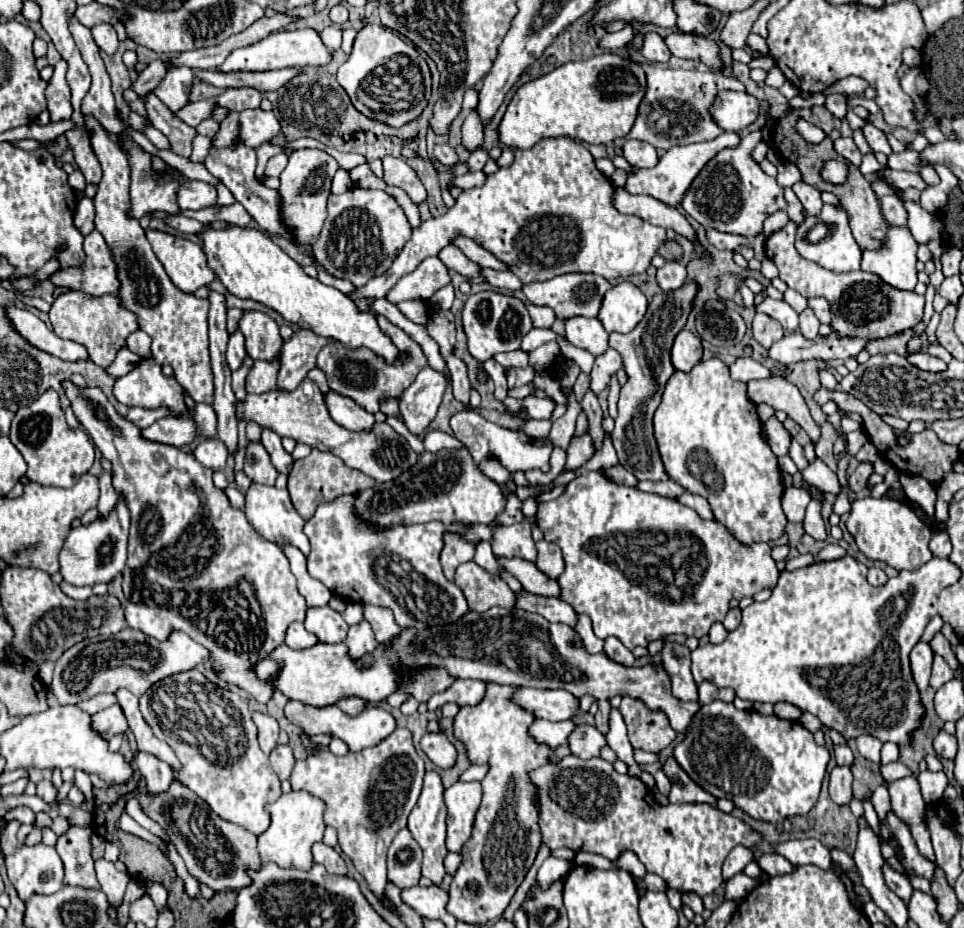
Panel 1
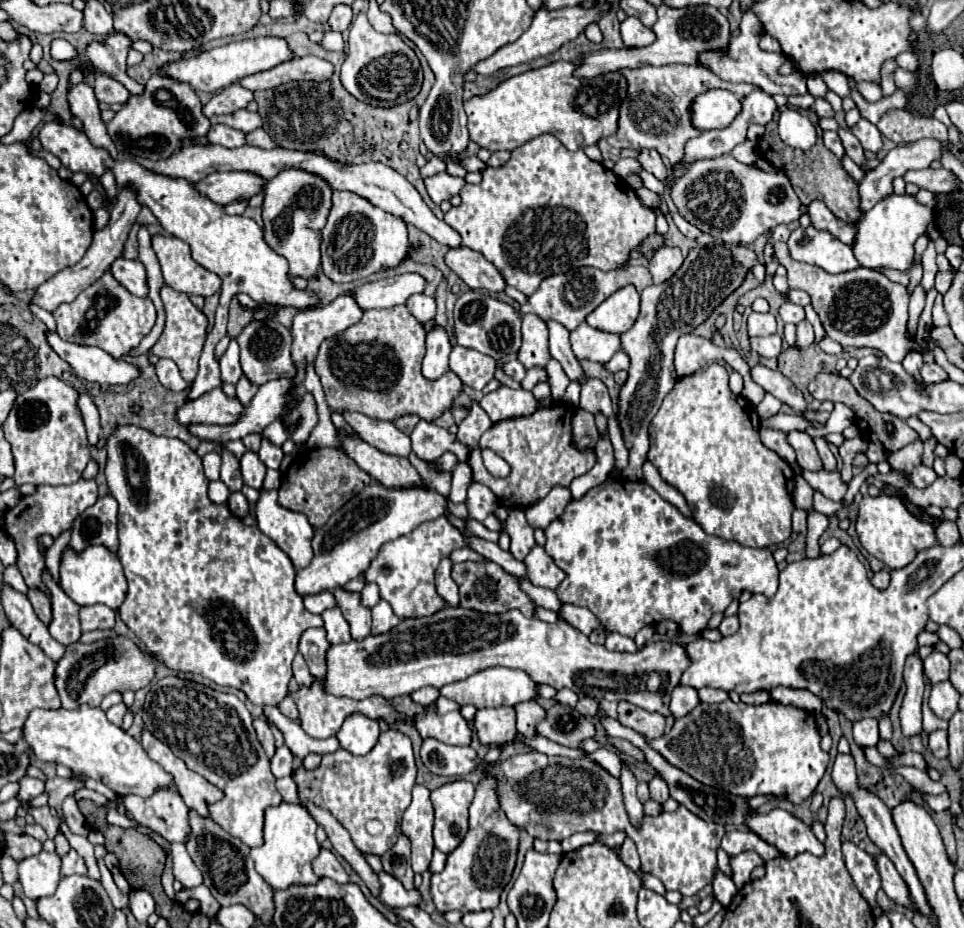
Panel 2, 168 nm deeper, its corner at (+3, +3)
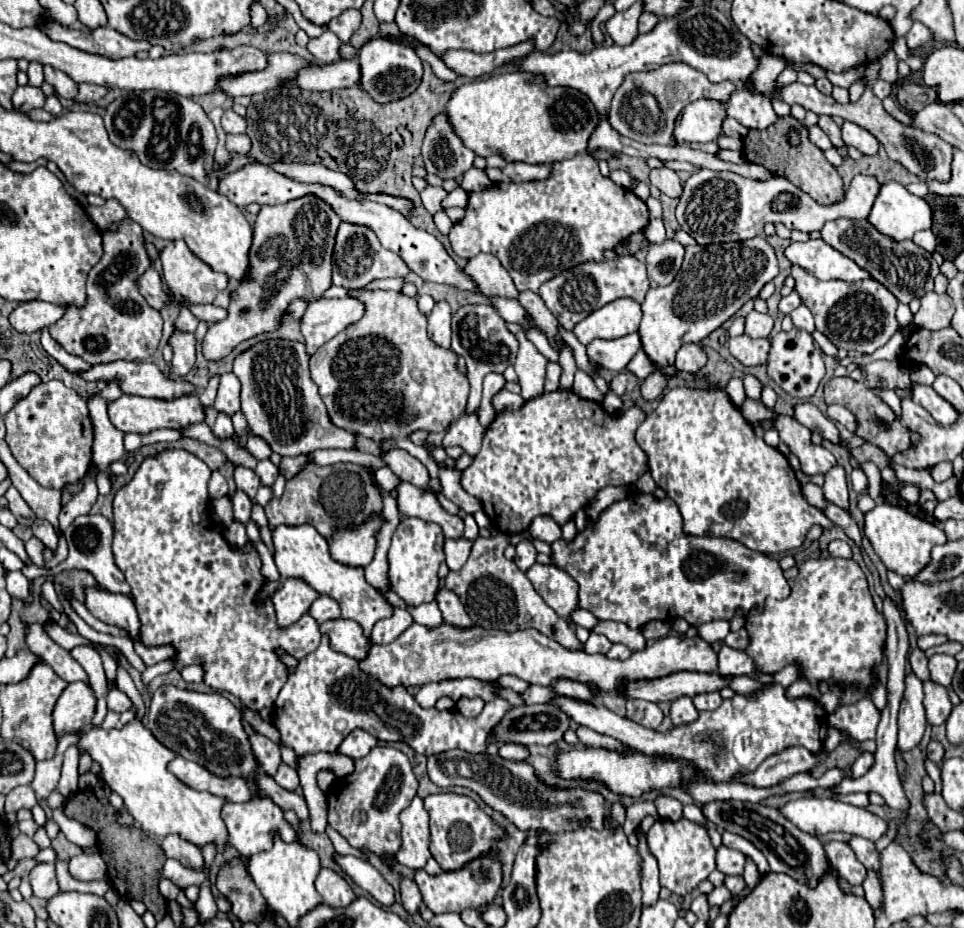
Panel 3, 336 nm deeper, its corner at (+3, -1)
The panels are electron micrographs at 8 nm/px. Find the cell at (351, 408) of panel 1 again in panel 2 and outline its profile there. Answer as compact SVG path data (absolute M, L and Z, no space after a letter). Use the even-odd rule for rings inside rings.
M344 413L346 421L354 427L354 431L364 439L366 443L372 443L378 451L384 451L388 455L410 455L410 437L402 433L392 421L376 421L368 419L360 413Z

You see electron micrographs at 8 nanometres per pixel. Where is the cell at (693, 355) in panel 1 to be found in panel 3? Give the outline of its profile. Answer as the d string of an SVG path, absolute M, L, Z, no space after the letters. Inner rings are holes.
M686 343L676 353L676 369L686 373L696 373L706 365L708 357L698 343Z

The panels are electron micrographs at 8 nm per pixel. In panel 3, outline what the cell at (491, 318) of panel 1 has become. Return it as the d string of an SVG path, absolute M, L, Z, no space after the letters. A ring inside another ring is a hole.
M464 305L452 317L452 351L466 359L468 381L470 381L470 397L466 413L474 413L482 399L484 375L492 371L504 373L504 369L516 361L518 341L506 329L506 321L498 315L498 311L492 305Z

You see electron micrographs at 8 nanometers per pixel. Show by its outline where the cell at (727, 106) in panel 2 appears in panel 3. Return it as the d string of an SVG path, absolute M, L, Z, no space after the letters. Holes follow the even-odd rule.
M698 99L684 107L682 117L676 119L678 143L708 143L722 135L722 123L726 119L726 107L716 99Z

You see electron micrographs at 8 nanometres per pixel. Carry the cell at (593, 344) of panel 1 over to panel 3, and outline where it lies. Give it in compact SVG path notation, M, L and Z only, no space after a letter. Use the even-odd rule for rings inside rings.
M638 333L620 337L620 339L594 339L586 345L588 357L596 361L602 369L610 369L620 373L628 365L628 361L640 351L640 337Z

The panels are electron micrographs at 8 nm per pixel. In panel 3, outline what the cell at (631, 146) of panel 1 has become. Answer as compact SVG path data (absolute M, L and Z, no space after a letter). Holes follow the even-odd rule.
M660 167L660 169L652 169L650 171L650 183L654 187L658 187L664 195L668 197L680 197L680 191L682 191L682 181L678 179L678 175L672 171L672 169L666 169L666 167Z

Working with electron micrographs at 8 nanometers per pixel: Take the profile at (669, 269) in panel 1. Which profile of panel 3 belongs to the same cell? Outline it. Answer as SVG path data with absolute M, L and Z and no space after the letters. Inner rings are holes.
M664 241L660 245L650 245L646 257L650 287L670 285L676 273L680 271L682 259L684 259L684 247L678 241Z

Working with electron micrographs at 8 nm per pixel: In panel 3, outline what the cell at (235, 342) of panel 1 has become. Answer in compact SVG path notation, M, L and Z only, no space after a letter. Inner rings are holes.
M224 373L220 377L220 387L214 403L216 411L226 411L228 415L240 409L240 381L234 373Z

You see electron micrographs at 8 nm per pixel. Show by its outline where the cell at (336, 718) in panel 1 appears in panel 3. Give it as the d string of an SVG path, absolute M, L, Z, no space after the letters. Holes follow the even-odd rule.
M354 729L338 747L340 753L352 757L352 759L360 759L364 755L368 755L368 751L378 743L378 739L374 735L370 735L364 729Z

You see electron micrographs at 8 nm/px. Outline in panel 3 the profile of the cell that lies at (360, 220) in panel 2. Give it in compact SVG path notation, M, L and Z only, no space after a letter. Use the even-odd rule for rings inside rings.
M342 221L338 227L336 243L334 243L334 265L332 265L332 283L342 287L364 287L374 279L384 277L404 277L408 275L408 265L400 259L400 255L384 249L370 227L354 225Z

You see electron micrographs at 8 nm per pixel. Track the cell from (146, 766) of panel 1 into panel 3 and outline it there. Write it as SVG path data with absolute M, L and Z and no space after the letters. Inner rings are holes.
M166 835L164 843L162 843L162 849L164 849L166 857L178 859L186 867L202 867L204 865L200 847L182 839L180 835Z

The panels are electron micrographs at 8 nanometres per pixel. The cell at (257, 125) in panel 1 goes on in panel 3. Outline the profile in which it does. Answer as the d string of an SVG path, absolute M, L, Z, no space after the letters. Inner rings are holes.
M232 109L224 111L222 115L222 127L226 133L232 133L232 135L240 135L240 133L246 133L246 119L236 115Z

